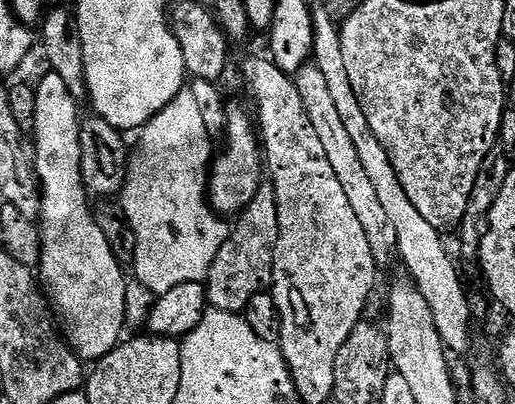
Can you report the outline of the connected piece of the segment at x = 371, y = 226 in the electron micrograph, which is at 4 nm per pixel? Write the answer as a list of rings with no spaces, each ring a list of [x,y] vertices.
[[[306,66],[301,68],[294,77],[295,85],[303,99],[305,110],[317,130],[317,136],[321,138],[321,146],[325,146],[325,154],[329,154],[329,166],[333,166],[333,174],[341,181],[345,194],[349,197],[349,204],[353,206],[361,226],[365,229],[366,237],[369,238],[369,248],[373,250],[373,256],[377,262],[396,258],[399,252],[399,235],[389,219],[389,213],[385,206],[381,206],[377,198],[377,189],[365,170],[364,163],[357,152],[357,146],[349,138],[349,130],[345,128],[345,121],[341,116],[341,110],[333,98],[333,90],[327,81],[327,75],[318,66]]]

